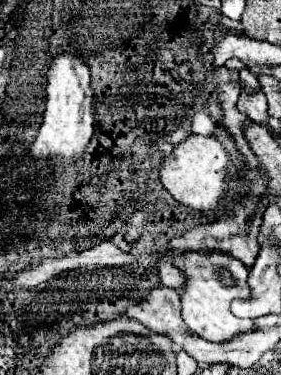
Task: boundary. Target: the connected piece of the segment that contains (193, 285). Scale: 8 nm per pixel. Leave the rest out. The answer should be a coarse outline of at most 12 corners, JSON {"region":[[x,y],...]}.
{"region":[[187,252],[181,314],[191,332],[227,344],[253,320],[249,298],[249,272],[223,252]]}

